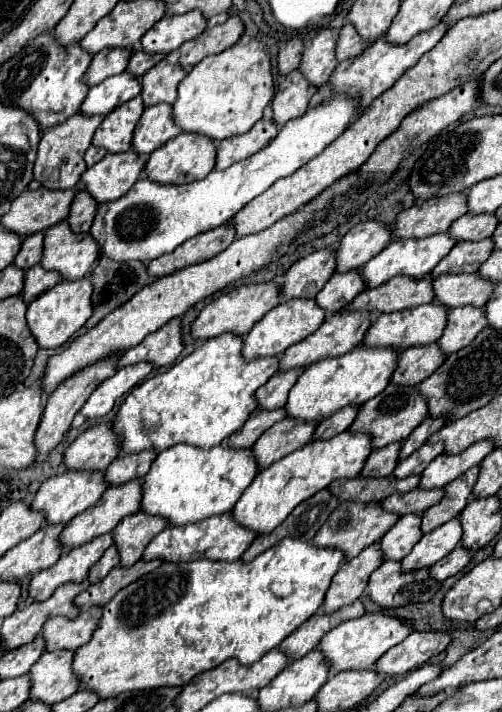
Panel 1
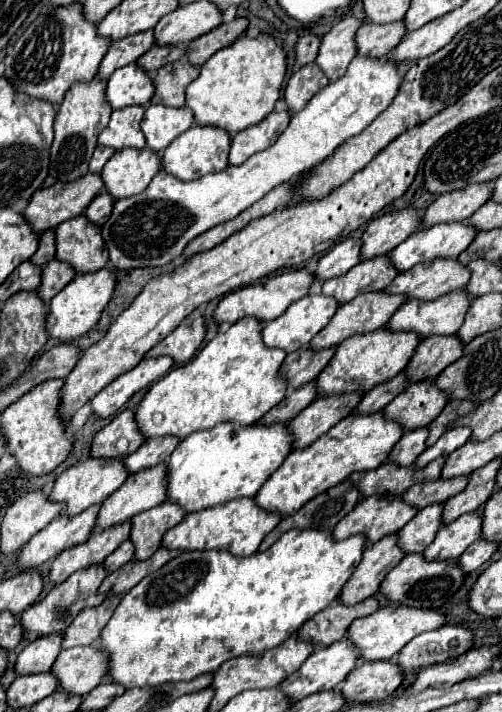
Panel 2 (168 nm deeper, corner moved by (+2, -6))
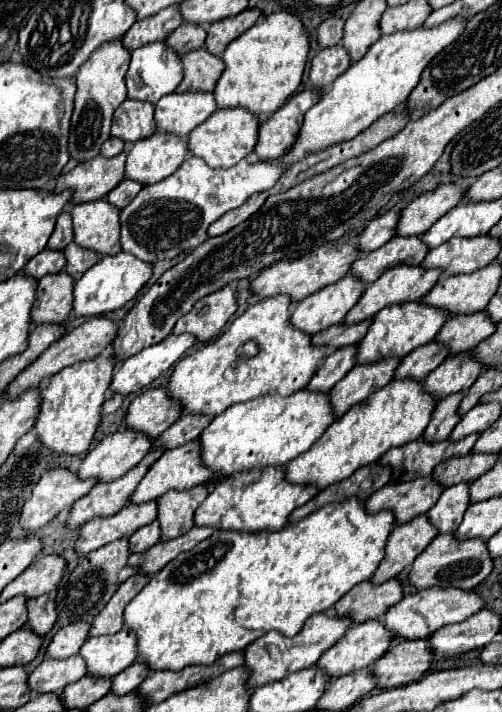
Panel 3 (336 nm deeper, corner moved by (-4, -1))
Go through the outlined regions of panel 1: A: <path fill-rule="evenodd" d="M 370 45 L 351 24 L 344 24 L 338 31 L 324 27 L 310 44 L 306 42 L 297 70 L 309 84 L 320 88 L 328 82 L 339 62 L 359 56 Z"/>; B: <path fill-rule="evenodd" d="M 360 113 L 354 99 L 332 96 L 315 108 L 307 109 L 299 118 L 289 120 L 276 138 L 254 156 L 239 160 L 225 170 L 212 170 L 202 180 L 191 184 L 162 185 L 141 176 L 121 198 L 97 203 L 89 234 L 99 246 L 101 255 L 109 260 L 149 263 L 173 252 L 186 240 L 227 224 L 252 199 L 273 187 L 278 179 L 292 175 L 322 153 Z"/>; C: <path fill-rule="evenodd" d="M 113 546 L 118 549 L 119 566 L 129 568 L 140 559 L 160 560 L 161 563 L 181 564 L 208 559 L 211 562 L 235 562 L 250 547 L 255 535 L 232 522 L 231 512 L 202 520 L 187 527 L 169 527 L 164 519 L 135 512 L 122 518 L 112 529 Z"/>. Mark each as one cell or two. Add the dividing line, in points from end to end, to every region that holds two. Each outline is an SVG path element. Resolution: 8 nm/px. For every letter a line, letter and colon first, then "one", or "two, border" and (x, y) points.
A: two, border (337, 31), (334, 54), (335, 60), (338, 63)
B: one
C: two, border (168, 526), (162, 529), (145, 546), (141, 559)

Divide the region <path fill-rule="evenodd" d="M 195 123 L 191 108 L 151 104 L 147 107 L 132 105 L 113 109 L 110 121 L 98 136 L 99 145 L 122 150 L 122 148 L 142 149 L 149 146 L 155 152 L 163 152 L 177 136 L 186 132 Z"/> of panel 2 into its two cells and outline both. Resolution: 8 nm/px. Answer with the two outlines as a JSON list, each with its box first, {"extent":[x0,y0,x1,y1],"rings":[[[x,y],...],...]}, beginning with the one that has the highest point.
[{"extent":[141,105,195,152],"rings":[[[147,105],[141,129],[146,137],[146,145],[155,152],[163,152],[177,136],[186,132],[195,123],[191,108]]]},{"extent":[98,105,146,148],"rings":[[[139,105],[113,109],[110,121],[98,136],[99,145],[122,148],[145,148],[146,137],[141,129],[146,107]]]}]

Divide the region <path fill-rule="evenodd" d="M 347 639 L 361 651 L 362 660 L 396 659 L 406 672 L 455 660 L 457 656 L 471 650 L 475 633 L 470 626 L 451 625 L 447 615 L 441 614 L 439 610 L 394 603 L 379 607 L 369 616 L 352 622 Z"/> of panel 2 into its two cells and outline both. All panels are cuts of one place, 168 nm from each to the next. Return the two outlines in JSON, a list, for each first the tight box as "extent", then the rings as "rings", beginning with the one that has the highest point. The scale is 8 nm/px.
[{"extent":[347,603,449,661],"rings":[[[400,603],[377,608],[374,613],[365,618],[358,618],[348,629],[347,639],[351,640],[361,651],[365,661],[391,661],[400,655],[402,648],[419,634],[431,630],[439,630],[449,623],[447,615],[439,610],[424,607],[405,606]]]},{"extent":[396,623,475,672],"rings":[[[446,623],[439,630],[423,632],[410,640],[396,661],[404,672],[453,661],[471,650],[474,639],[475,633],[470,626]]]}]

